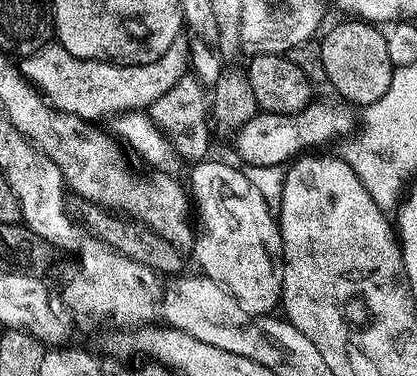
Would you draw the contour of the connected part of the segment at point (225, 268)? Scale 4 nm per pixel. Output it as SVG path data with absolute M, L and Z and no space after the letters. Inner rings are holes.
M202 159L190 175L189 192L196 210L192 256L205 276L227 289L248 311L270 313L279 308L284 283L282 231L272 205L246 173L226 161Z

